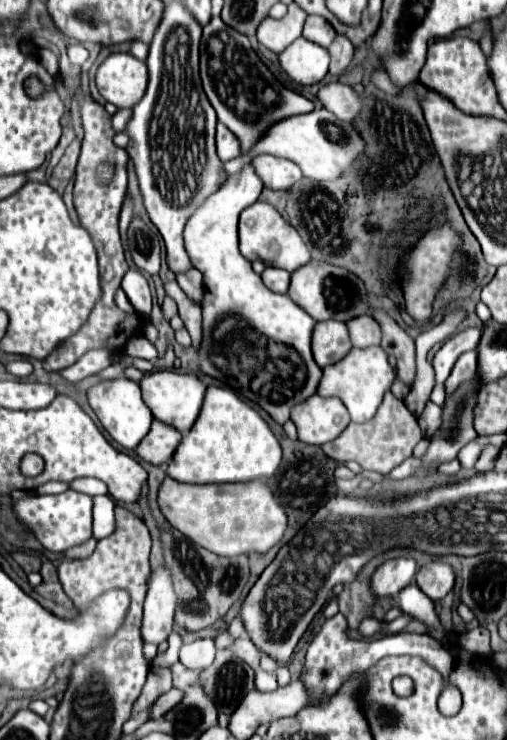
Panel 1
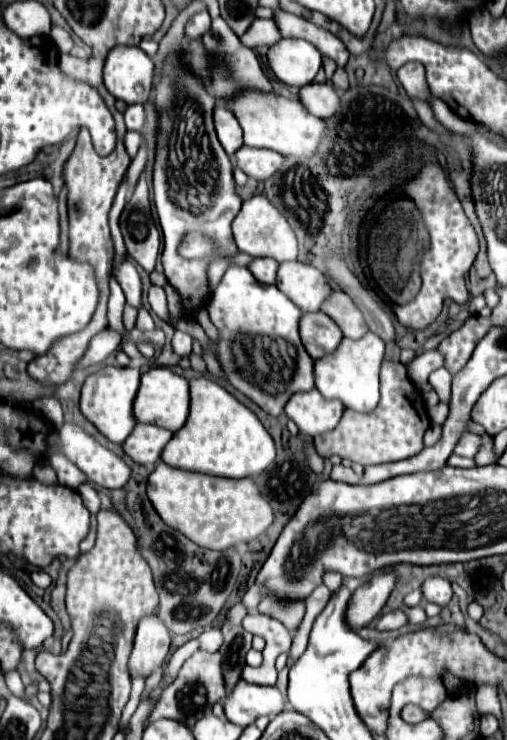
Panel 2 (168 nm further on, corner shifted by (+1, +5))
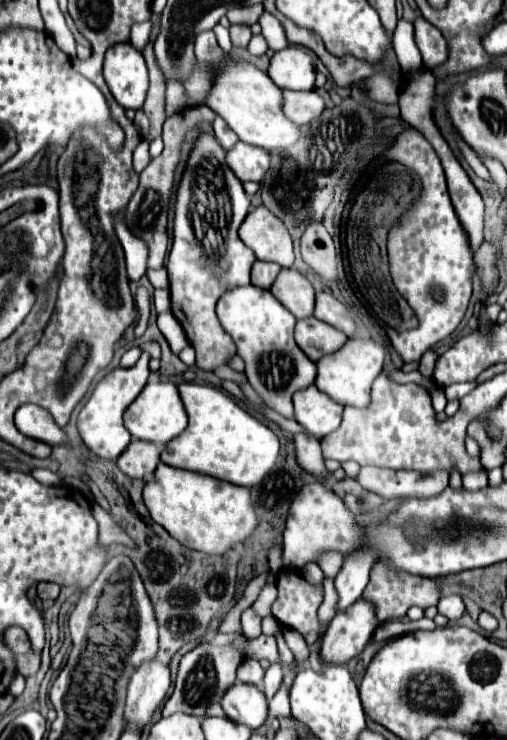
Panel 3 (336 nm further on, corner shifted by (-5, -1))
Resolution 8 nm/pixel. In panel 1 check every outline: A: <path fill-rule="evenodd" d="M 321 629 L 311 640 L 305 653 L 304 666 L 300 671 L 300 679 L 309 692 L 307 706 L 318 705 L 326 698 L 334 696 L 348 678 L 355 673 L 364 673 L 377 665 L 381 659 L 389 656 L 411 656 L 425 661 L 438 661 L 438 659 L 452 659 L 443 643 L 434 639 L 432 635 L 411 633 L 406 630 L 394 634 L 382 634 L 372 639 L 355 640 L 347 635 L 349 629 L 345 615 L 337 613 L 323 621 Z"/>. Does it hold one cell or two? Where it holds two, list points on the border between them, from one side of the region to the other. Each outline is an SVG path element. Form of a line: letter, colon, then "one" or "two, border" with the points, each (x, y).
A: one

